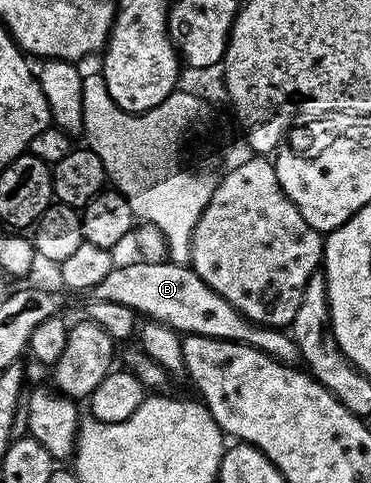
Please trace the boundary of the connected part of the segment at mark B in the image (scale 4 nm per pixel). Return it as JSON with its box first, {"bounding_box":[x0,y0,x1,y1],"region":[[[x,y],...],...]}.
{"bounding_box":[88,259,299,364],"region":[[[142,259],[133,261],[115,265],[112,272],[88,292],[89,297],[96,302],[124,304],[151,321],[171,327],[182,336],[195,334],[223,338],[225,342],[243,342],[245,346],[264,351],[278,362],[294,364],[299,361],[294,339],[285,329],[254,325],[240,311],[232,308],[220,292],[212,292],[212,288],[208,288],[208,284],[204,284],[188,264],[169,260],[160,264],[148,264]]]}

